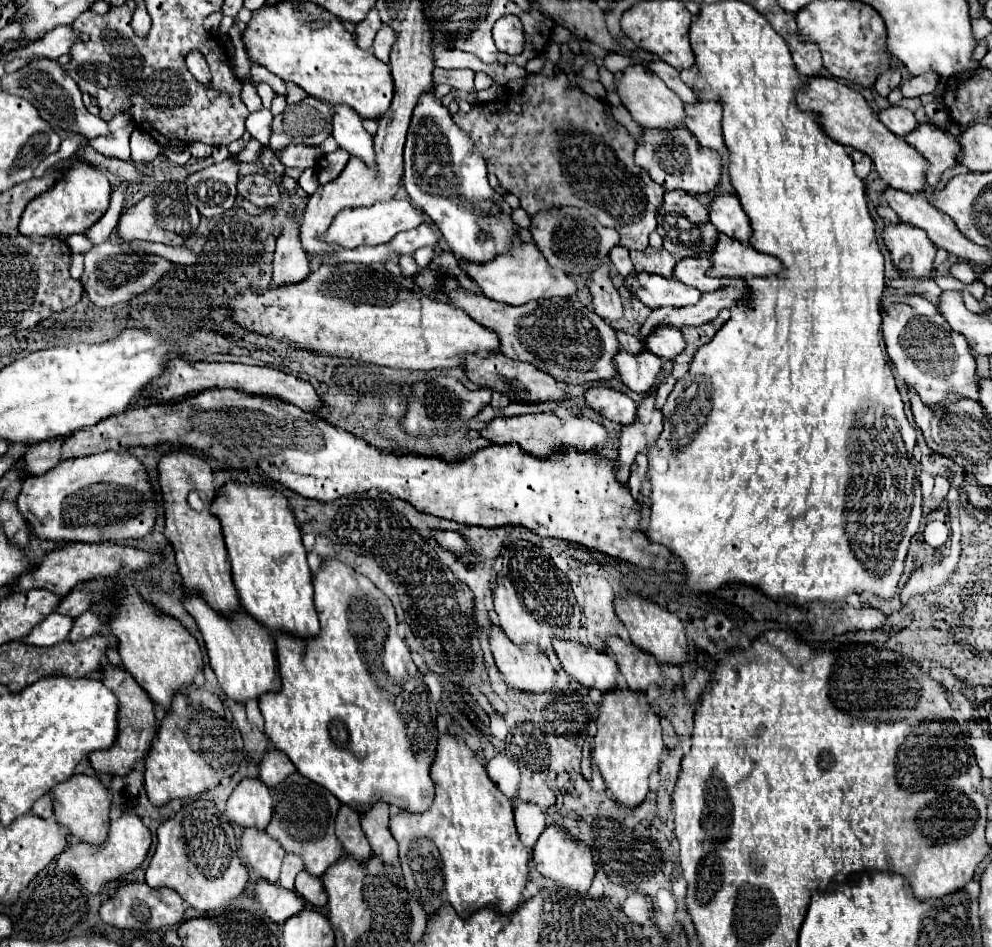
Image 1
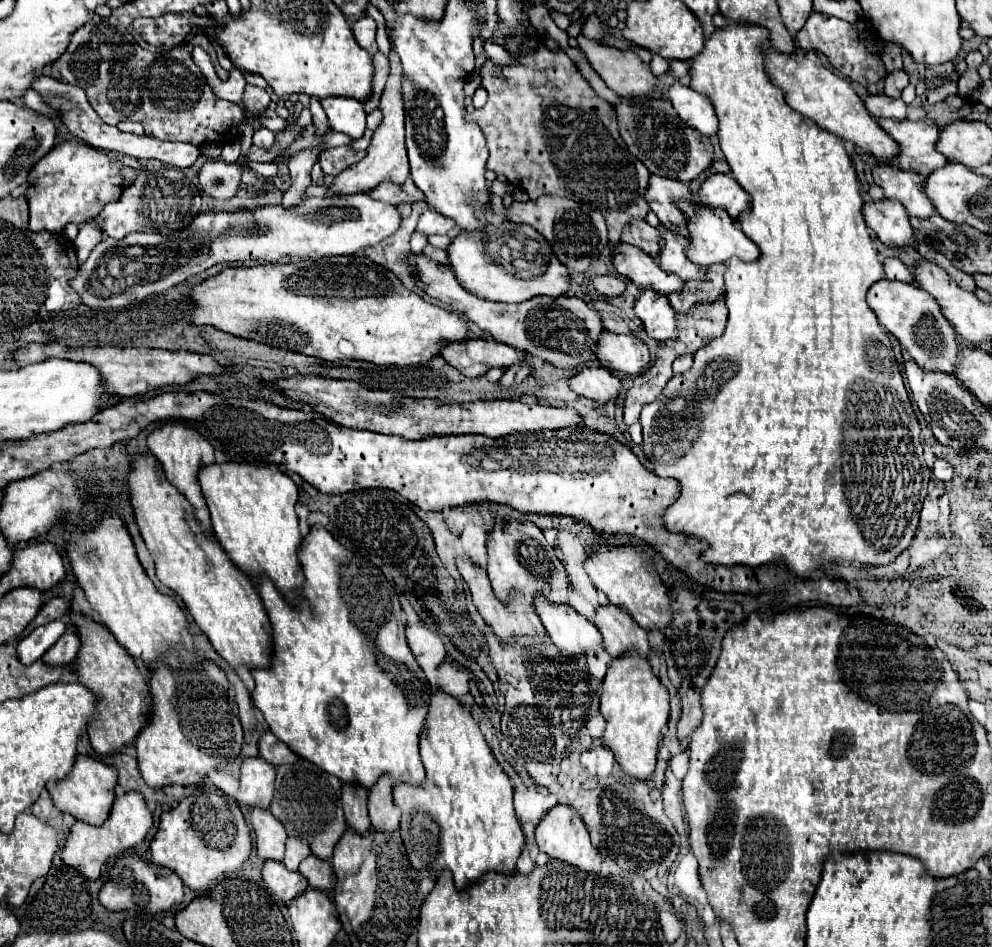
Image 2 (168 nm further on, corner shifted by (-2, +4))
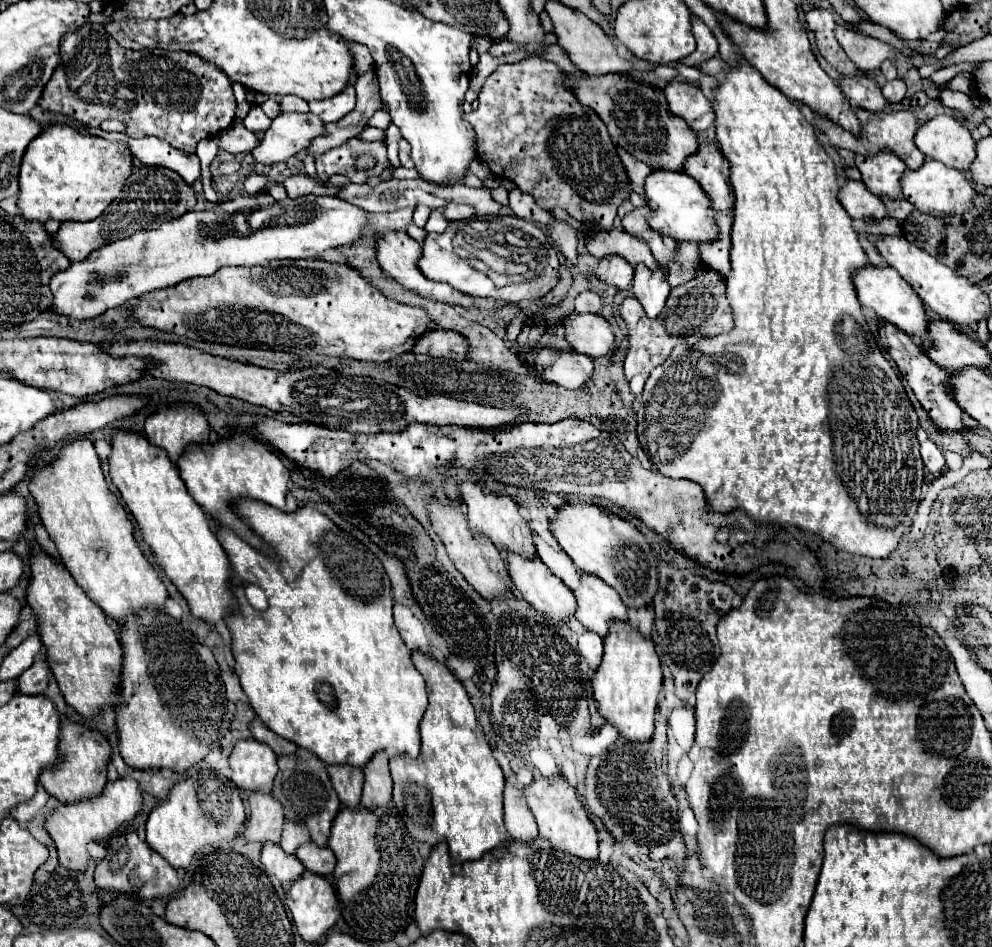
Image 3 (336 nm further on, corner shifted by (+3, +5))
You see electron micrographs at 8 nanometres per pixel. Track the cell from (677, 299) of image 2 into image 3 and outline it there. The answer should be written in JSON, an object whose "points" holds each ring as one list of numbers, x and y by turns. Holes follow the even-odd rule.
{"points":[[676,244,676,258,668,266,668,282,672,288,694,278,696,266,702,264,698,244]]}

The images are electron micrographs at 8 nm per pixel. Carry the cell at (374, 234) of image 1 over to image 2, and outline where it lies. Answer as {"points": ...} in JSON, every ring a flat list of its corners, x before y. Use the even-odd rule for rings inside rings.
{"points":[[363,193,331,197,325,201,317,201,317,205,307,203,293,209,285,209,283,205,263,205,237,213,203,213,197,215,195,221,179,233,151,233,149,249,143,233,131,233,123,241,105,237,91,251,89,259,79,267,79,273,71,281,71,287,81,295,81,301,93,309,125,307,133,301,145,299,147,295,163,293,169,287,185,281,187,277,203,273,221,261,277,261,285,255,301,255,311,259,319,259,325,255,351,255,359,249,377,245,379,241,391,237,401,227,401,221,403,217,397,205,375,201,373,197,367,197],[103,261,107,261,109,265,109,285,113,283,113,287,109,289,111,295,107,293,107,297,99,295,89,283,95,269]]}

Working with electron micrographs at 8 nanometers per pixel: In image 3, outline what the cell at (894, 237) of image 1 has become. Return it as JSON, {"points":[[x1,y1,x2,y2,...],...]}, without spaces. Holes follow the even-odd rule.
{"points":[[846,180,846,184,838,190,838,200,854,220,886,216,886,208,880,196,874,196,860,180]]}

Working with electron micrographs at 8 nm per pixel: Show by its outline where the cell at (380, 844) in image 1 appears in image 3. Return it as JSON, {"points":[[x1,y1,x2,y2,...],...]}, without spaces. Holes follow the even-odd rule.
{"points":[[376,752,374,760,364,768,364,792,362,804,366,808,376,808,392,800,392,778,388,770,388,754]]}

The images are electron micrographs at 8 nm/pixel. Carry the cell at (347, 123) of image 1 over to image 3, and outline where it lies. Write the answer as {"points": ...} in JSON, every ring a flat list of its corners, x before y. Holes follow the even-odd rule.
{"points":[[348,84,346,90,342,90,338,96,310,102,310,112,320,116,324,122,338,122,340,118,344,118,348,112,354,110,354,104,356,104,354,86]]}

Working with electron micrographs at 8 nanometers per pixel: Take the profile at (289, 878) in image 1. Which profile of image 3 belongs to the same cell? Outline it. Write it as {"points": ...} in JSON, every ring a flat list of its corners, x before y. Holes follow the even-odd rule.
{"points":[[286,822,284,830,282,830,282,840,280,846,286,854,294,854,296,848,304,842,310,840,310,834,306,832,304,824,294,824,294,822]]}

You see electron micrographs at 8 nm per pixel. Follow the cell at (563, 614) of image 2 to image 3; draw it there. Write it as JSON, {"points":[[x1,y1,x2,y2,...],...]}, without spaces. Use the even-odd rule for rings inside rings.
{"points":[[506,552,506,562,508,562,508,572,510,578,516,586,516,590,544,616,552,618,554,622,562,622,566,616,572,616,576,610,576,598,570,592,570,588,566,584,562,584,562,580,558,580,552,570,542,562,542,558,536,554,534,558,526,558,526,556,518,556,516,552]]}

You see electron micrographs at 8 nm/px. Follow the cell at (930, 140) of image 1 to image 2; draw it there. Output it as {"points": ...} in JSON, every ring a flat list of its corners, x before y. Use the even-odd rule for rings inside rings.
{"points":[[877,119,877,123,899,143,899,155,891,165,915,169,921,177,929,177,935,169,947,165,947,157,935,149,941,129,931,119]]}

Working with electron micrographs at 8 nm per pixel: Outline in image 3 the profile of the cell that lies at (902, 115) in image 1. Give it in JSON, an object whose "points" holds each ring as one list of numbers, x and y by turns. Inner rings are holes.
{"points":[[864,72,856,74,856,76,842,76,838,84,840,84,844,98,850,102,852,108,860,106,870,112,882,112,888,104,884,100,878,84]]}

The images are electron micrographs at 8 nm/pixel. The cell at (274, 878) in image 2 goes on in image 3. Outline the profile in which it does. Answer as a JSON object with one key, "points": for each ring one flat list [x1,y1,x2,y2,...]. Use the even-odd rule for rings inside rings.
{"points":[[264,844,260,860,264,864,264,870,268,874,274,874,282,884,290,884,304,872,302,862,296,856,282,852,280,844]]}

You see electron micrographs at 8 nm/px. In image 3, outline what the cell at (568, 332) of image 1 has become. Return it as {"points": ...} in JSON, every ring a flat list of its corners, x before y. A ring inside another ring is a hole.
{"points":[[384,232,378,242,376,242,376,260,380,264,380,268,392,276,398,284,402,284,406,290,412,290,424,298,430,298,430,300,438,300,438,302,446,302,446,304,458,304,458,306,464,306,464,308,476,308,476,310,482,310,482,312,494,312,496,308,482,308,482,306,476,306,474,304,474,298,472,296,466,296,462,292,456,292,452,286,444,284,444,282,434,282,434,280,428,280,426,276,422,276,422,272,416,268,416,262,418,258,422,256,422,246,410,238,406,232]]}

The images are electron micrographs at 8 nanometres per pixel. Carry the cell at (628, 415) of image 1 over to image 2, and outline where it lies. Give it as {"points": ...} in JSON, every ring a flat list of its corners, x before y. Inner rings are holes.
{"points":[[587,367,571,379,571,389,581,397,593,399,597,403,617,401,623,387,619,377,603,367]]}

